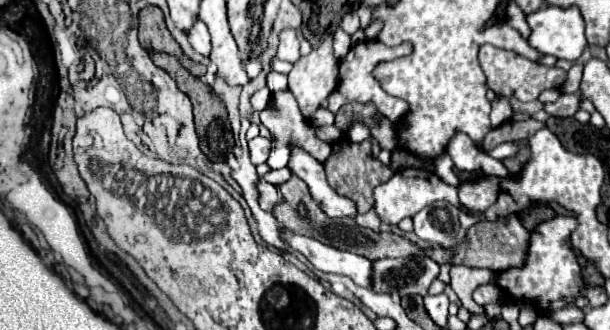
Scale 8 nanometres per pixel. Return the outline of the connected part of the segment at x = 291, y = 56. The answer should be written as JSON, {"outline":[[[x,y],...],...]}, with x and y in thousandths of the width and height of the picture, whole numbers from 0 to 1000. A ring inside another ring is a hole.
{"outline":[[[469,82],[469,88],[462,88],[462,94],[459,94],[456,179],[482,191],[489,173],[492,173],[492,155],[489,155],[489,106],[485,106],[485,88]]]}

